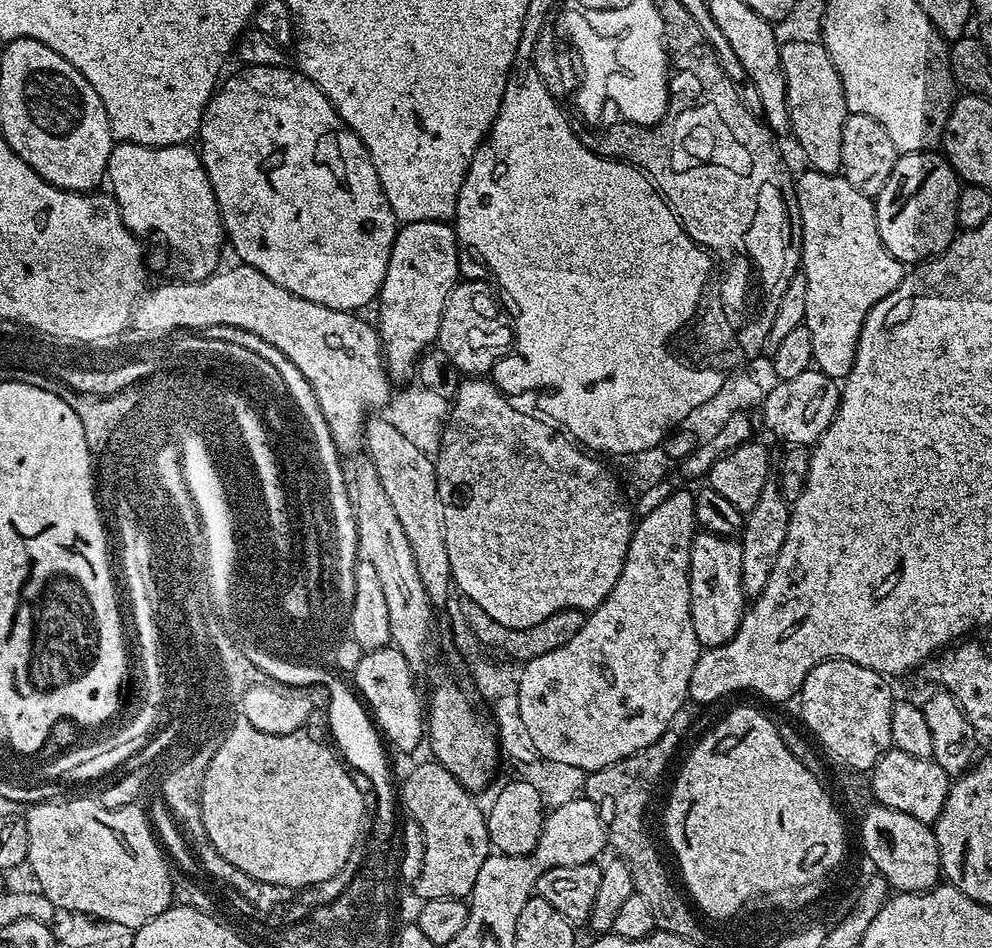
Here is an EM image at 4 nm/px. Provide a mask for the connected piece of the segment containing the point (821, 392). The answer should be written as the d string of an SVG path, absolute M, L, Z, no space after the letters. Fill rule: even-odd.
M811 368L792 380L777 381L774 388L765 393L760 406L765 426L789 445L807 447L815 445L829 428L840 407L841 385L819 369Z

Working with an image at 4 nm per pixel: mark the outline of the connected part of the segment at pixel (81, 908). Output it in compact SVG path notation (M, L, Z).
M59 798L49 800L47 803L33 803L26 812L28 822L28 833L30 834L30 846L28 847L27 867L32 867L32 872L36 875L39 891L53 906L53 909L65 912L85 912L86 915L97 920L113 920L122 926L133 930L140 928L146 921L154 919L158 914L162 914L168 908L173 907L173 881L174 872L168 869L168 860L164 857L164 852L160 849L160 844L156 841L156 836L152 833L152 824L148 821L146 813L140 809L139 803L131 804L125 808L108 808L101 804L99 799L92 800L66 800Z

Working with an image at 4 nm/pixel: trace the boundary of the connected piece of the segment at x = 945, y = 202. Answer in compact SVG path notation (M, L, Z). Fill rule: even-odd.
M939 151L897 155L886 186L874 197L878 234L886 250L905 266L919 265L946 251L958 232L956 207L961 187L960 177Z

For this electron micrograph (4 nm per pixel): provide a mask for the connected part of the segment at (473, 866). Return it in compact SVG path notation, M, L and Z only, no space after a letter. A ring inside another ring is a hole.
M435 762L420 764L404 780L404 785L399 785L398 796L402 801L402 808L408 811L407 815L422 826L422 842L424 843L424 857L422 870L414 882L414 888L420 895L421 901L434 898L450 898L451 900L464 900L471 897L474 890L474 881L478 879L478 870L482 870L482 862L490 854L488 842L488 821L485 809L476 805L477 800L473 793L467 792L456 778L442 765Z

